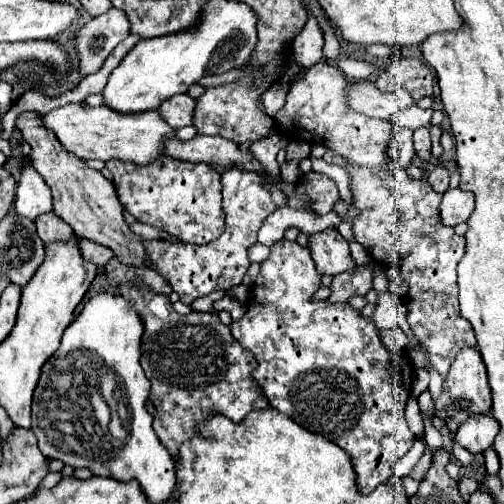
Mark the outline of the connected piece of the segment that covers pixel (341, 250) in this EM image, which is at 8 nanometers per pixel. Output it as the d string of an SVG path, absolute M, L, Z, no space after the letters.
M327 228L319 234L309 236L309 250L315 260L319 274L337 276L355 266L347 240L337 232L337 228Z

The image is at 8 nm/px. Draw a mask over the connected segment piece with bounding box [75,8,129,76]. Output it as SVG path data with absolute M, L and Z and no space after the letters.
M111 8L107 14L101 14L81 26L77 36L79 52L79 70L83 76L99 70L111 50L129 36L127 16L121 10Z

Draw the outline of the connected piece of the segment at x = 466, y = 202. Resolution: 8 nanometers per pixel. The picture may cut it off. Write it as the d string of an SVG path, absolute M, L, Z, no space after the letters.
M449 188L443 194L443 202L441 202L441 220L447 226L457 226L461 222L465 222L475 206L475 194L467 192L467 190L459 190L459 188Z

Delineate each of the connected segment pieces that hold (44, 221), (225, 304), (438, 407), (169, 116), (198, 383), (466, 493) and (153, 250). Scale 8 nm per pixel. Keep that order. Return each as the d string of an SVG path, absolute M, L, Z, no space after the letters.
M53 212L39 216L35 224L37 224L37 234L45 246L53 242L71 242L75 238L75 232L71 230L71 226L61 218L57 218Z
M228 293L222 299L215 301L213 308L216 311L228 311L233 320L241 319L246 311L245 306L233 299Z
M463 348L451 370L449 376L443 382L443 394L435 400L435 416L443 418L449 426L449 430L457 430L459 424L463 424L471 414L489 414L491 412L491 388L487 386L487 368L483 366L483 358L479 358L477 348Z
M181 94L181 96L173 96L169 100L165 100L161 106L159 106L159 114L161 118L173 128L173 130L179 130L183 126L189 126L193 124L193 114L195 114L195 106L197 106L197 100L191 98L189 94Z
M121 288L121 296L129 300L131 308L139 314L143 322L143 338L141 338L141 366L151 380L151 394L147 398L147 410L153 416L153 430L157 432L161 444L169 450L173 458L179 456L179 446L193 436L199 434L197 424L205 422L215 414L229 416L235 424L243 422L243 418L253 410L265 410L269 406L263 390L255 384L251 372L257 362L253 354L243 348L231 334L229 326L221 324L215 312L191 312L187 316L171 310L171 302L167 296L149 294L145 290Z
M463 476L461 482L459 482L459 490L461 490L461 494L463 494L465 500L467 500L473 492L477 492L479 488L481 488L481 482L477 482L475 478L467 478L467 476Z
M237 166L223 172L223 210L225 210L225 232L205 244L205 246L185 246L185 244L169 244L161 240L147 240L145 248L155 264L157 272L171 284L171 288L179 294L183 304L191 304L199 296L207 296L215 290L229 290L231 286L241 284L247 268L247 248L257 242L257 230L263 220L275 212L275 204L267 186L263 186L263 178L259 174L251 174L247 170L239 170Z

